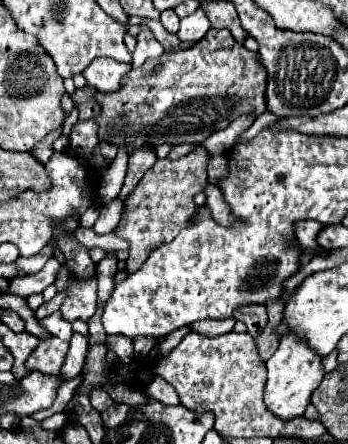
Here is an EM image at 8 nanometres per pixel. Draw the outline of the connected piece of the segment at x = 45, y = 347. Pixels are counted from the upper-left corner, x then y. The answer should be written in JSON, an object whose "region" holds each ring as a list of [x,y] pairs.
{"region":[[[56,336],[42,338],[40,344],[32,350],[32,354],[26,360],[28,370],[40,370],[42,374],[58,374],[61,369],[66,353],[68,342],[62,342]]]}

